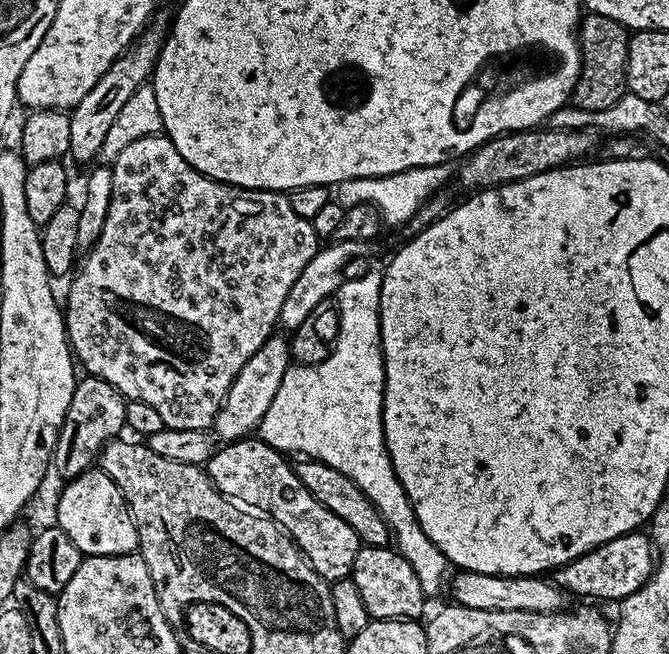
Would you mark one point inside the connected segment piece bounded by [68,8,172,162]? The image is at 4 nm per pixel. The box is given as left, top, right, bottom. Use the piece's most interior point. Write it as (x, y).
(90, 119)

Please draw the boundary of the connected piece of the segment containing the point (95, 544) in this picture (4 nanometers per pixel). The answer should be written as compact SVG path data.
M93 466L87 472L78 474L73 480L63 485L65 488L60 492L60 501L56 504L55 523L78 546L78 550L84 556L127 556L135 553L138 548L138 534L136 524L132 521L132 511L122 498L118 486L107 474L101 472L99 467Z

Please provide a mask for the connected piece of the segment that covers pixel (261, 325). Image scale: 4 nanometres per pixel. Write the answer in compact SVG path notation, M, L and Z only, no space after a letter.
M166 134L147 136L138 138L138 142L130 142L130 146L126 146L126 150L122 150L122 154L118 154L116 159L111 161L110 167L113 174L113 192L110 194L105 225L102 226L101 236L83 257L78 271L71 277L73 280L68 288L68 308L66 304L63 309L69 345L79 367L87 375L110 382L120 391L120 395L128 400L141 400L146 402L146 406L154 406L166 428L211 429L220 403L226 398L234 378L252 355L266 343L269 336L273 335L280 318L282 302L286 302L286 294L290 294L290 286L298 282L298 274L306 270L306 262L310 262L310 258L314 258L318 251L316 231L311 220L294 214L294 206L290 206L284 192L236 188L233 184L211 180L209 176L202 175L197 168L190 166L190 162L186 162L182 154L178 154L174 142Z

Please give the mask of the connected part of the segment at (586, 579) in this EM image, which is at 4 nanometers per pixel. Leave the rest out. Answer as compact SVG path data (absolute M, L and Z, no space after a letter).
M637 530L600 544L594 550L555 569L554 583L573 597L589 596L592 599L589 601L592 602L600 602L596 600L621 602L628 595L638 591L651 578L653 569L653 543L643 531Z

